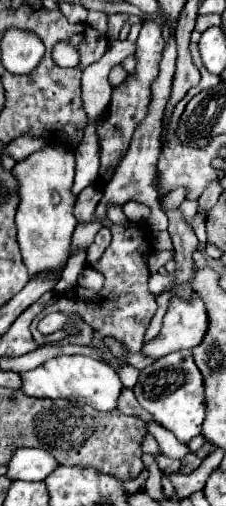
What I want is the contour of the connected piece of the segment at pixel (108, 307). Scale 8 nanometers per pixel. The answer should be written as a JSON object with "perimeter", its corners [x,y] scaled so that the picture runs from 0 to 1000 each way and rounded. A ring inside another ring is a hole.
{"perimeter":[[[553,437],[544,445],[491,445],[491,464],[500,464],[500,476],[491,484],[465,492],[465,500],[447,504],[447,512],[429,520],[412,520],[412,532],[456,540],[465,547],[465,559],[456,559],[456,571],[447,575],[403,575],[403,571],[376,571],[376,567],[323,567],[314,575],[296,575],[288,583],[270,583],[235,603],[199,607],[137,638],[137,658],[146,658],[146,670],[173,678],[173,686],[190,682],[217,682],[235,674],[270,674],[296,666],[288,654],[252,654],[235,662],[181,662],[164,654],[164,638],[226,615],[279,615],[279,619],[350,619],[367,626],[367,634],[412,650],[412,674],[394,686],[420,686],[447,694],[447,709],[491,721],[500,729],[518,725],[544,725],[553,713],[509,706],[456,678],[465,666],[500,666],[509,674],[527,674],[571,698],[606,698],[624,694],[633,686],[633,662],[642,662],[642,650],[668,634],[668,626],[686,623],[686,587],[677,579],[659,575],[650,567],[650,555],[659,555],[659,532],[650,532],[650,508],[677,492],[668,480],[659,480],[659,441],[642,437]]]}

